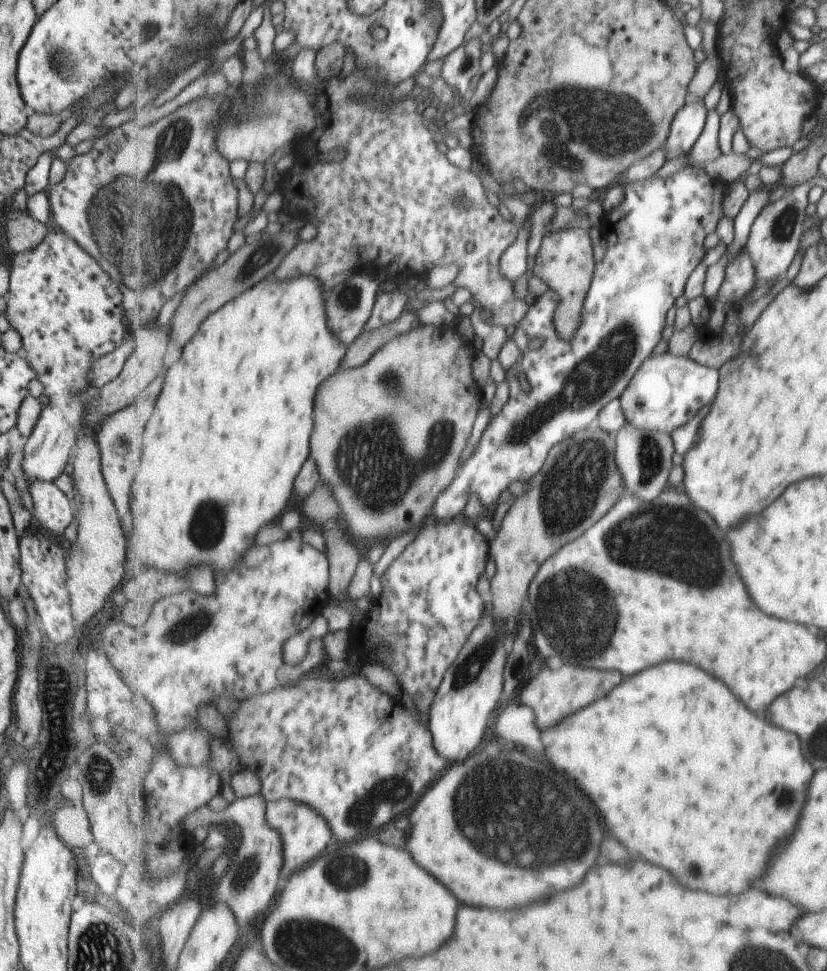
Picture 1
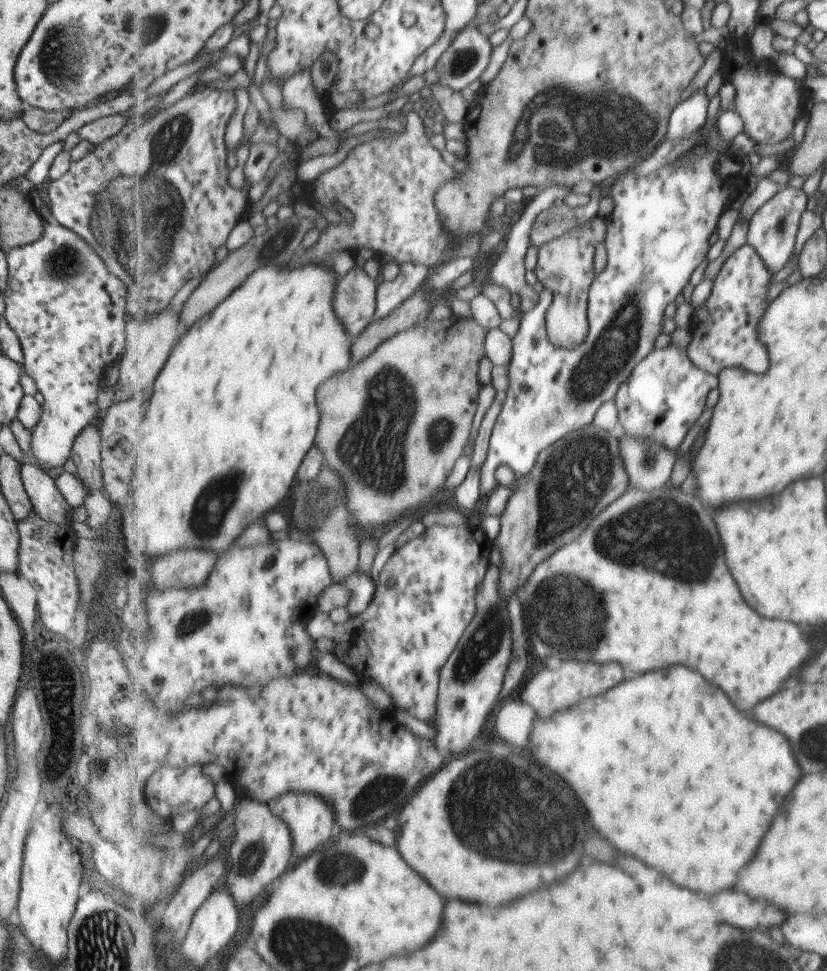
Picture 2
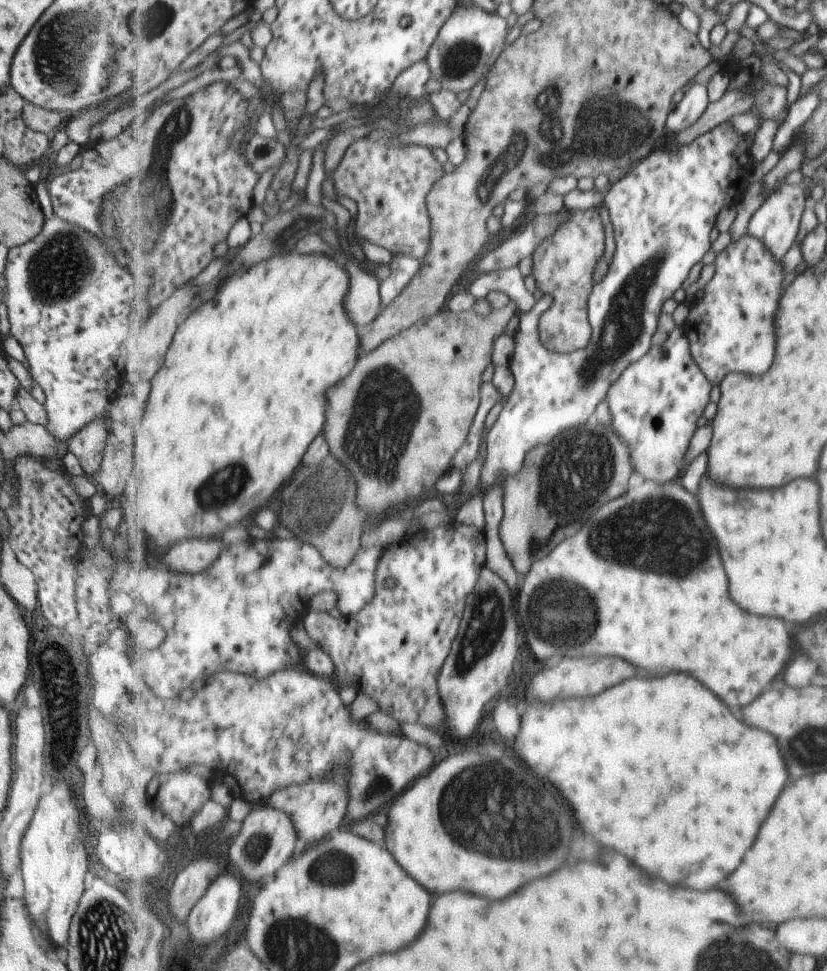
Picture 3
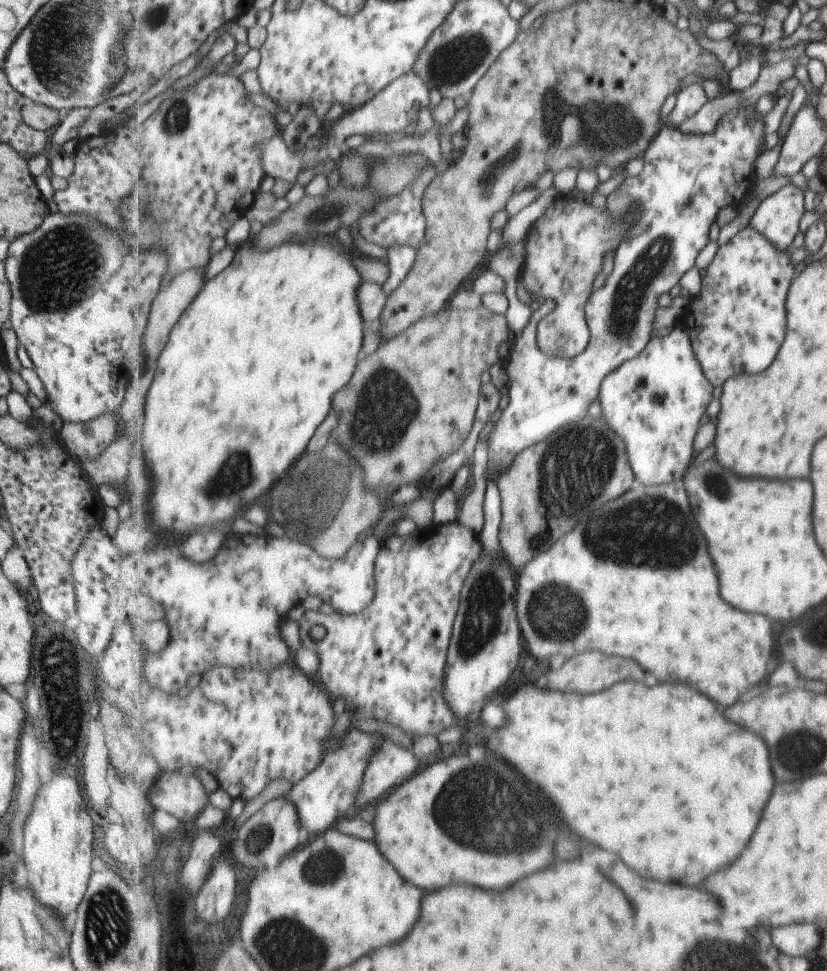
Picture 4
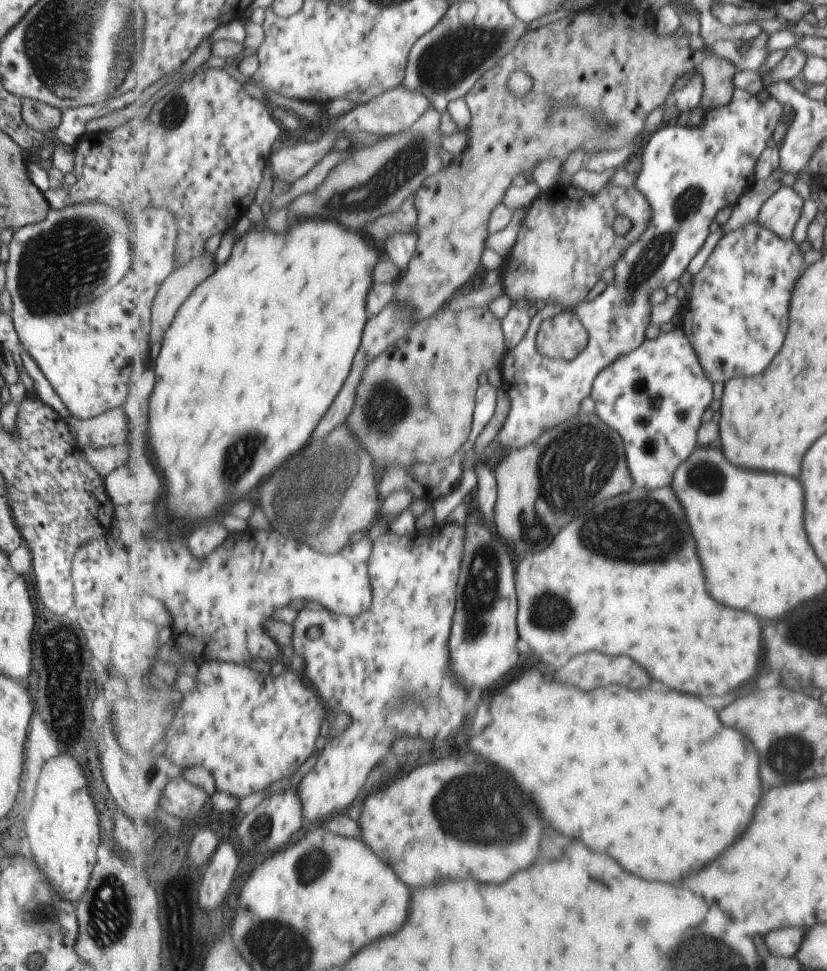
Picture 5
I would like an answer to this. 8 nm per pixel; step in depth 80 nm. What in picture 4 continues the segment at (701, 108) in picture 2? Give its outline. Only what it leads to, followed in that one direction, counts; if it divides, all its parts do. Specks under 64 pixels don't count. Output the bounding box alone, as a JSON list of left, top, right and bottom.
[666,81,709,128]

